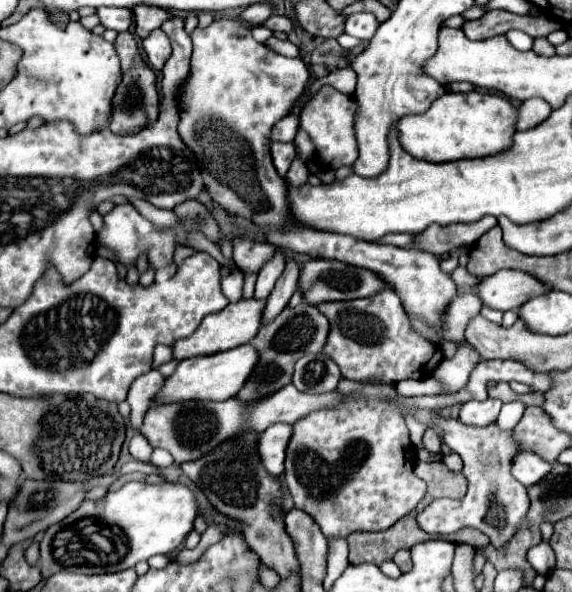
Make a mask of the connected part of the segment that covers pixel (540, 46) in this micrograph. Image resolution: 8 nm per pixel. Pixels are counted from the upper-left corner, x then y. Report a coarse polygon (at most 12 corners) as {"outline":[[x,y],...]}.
{"outline":[[546,37],[534,39],[532,51],[538,55],[556,53]]}

